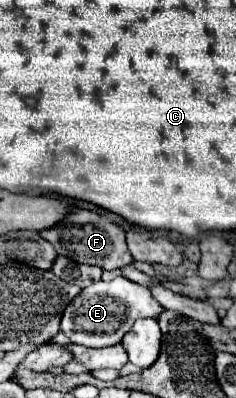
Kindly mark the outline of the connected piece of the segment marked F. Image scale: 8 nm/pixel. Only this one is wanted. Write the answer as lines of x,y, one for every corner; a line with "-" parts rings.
72,210
62,222
54,224
50,230
42,230
40,234
58,250
60,256
66,256
78,264
94,264
104,270
114,270
134,262
122,228
90,210

